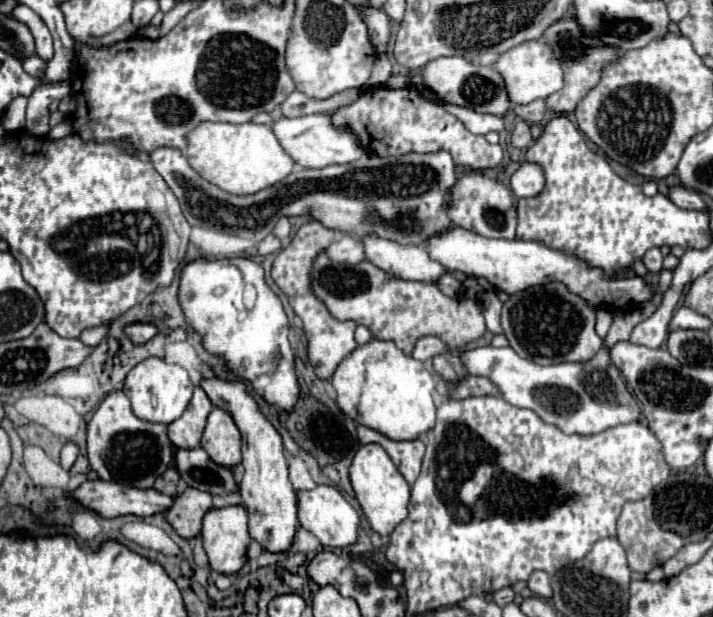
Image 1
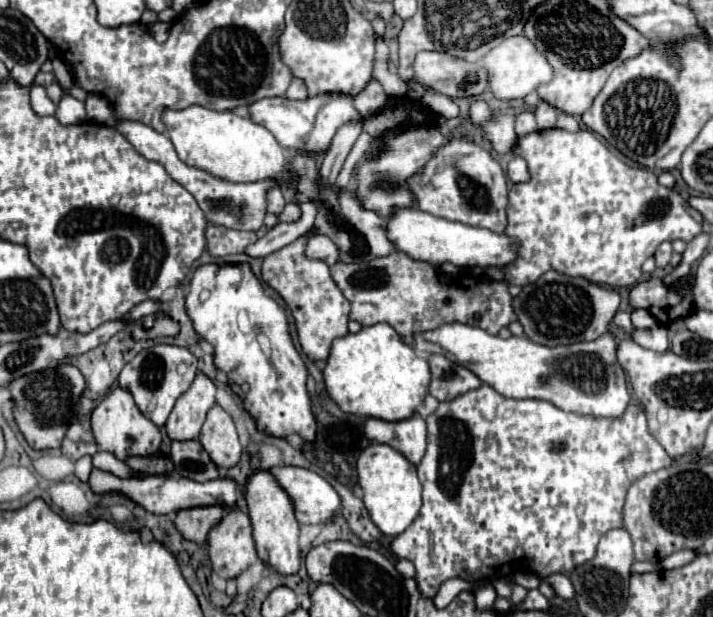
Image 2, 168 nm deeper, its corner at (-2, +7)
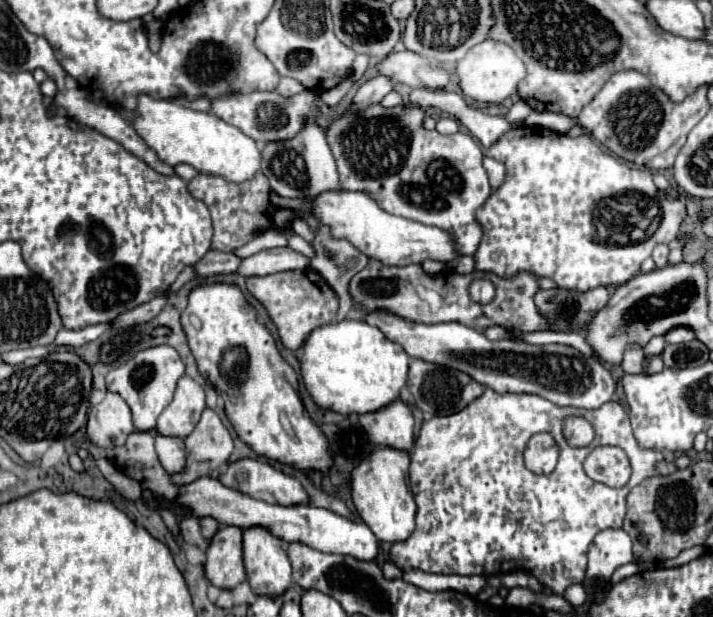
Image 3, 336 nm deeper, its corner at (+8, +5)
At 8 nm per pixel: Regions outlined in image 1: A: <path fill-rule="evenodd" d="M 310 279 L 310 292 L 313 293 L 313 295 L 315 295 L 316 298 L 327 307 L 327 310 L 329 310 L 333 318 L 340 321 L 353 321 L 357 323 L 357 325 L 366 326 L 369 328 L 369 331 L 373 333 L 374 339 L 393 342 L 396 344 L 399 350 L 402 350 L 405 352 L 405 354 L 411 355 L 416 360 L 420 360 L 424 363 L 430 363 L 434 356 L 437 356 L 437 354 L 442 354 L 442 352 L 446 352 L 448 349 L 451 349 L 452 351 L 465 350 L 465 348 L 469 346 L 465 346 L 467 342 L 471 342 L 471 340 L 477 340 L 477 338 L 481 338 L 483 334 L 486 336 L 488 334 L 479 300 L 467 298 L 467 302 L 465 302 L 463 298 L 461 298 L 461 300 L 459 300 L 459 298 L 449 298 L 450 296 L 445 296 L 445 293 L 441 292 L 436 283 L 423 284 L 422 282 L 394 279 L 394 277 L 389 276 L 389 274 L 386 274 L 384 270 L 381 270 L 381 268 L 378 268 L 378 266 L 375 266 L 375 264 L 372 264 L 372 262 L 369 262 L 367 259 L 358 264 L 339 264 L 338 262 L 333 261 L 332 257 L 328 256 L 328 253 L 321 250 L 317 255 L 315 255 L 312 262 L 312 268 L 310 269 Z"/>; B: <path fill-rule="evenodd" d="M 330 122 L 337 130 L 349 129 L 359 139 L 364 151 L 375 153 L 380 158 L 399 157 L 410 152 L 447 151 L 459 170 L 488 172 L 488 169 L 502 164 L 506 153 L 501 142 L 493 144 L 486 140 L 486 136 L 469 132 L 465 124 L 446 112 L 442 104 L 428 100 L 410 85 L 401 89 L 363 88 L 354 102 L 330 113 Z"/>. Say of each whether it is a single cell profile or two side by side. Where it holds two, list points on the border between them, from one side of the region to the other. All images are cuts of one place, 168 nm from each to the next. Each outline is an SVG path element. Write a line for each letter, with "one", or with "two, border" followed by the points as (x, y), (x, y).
A: two, border (448, 348), (438, 337), (427, 334), (423, 335), (413, 345), (410, 354)
B: one

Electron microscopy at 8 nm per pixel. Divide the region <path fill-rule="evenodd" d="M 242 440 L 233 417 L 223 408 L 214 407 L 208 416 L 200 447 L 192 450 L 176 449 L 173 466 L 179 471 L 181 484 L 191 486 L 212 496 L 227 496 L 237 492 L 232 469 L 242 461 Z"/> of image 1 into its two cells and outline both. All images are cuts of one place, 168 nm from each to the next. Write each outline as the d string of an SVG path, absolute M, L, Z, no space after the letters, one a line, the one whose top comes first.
M214 407L208 416L200 448L221 466L234 468L242 461L242 440L233 417L223 408Z
M203 448L176 449L173 466L179 471L183 486L208 492L211 497L237 492L233 468L213 462Z

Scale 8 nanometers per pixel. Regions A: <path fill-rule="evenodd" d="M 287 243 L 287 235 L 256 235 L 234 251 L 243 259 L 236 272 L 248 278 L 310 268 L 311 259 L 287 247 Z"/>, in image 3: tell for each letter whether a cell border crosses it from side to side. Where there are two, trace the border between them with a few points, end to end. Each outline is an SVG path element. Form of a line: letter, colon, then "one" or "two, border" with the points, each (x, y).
A: two, border (286, 246), (267, 248), (243, 259)

